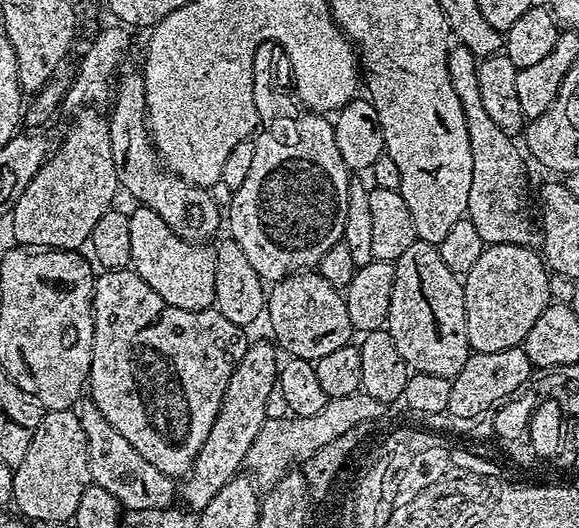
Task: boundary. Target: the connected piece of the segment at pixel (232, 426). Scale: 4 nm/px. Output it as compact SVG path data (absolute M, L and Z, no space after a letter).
M251 340L244 351L244 359L232 371L232 379L228 379L228 391L224 391L224 399L220 403L220 411L216 415L216 423L212 423L212 431L208 431L208 439L204 439L204 447L196 455L194 465L184 478L180 497L194 508L194 511L205 511L208 503L224 487L224 483L239 476L240 470L246 465L246 456L260 435L260 427L268 420L266 404L270 396L275 396L280 368L280 353L273 340Z

